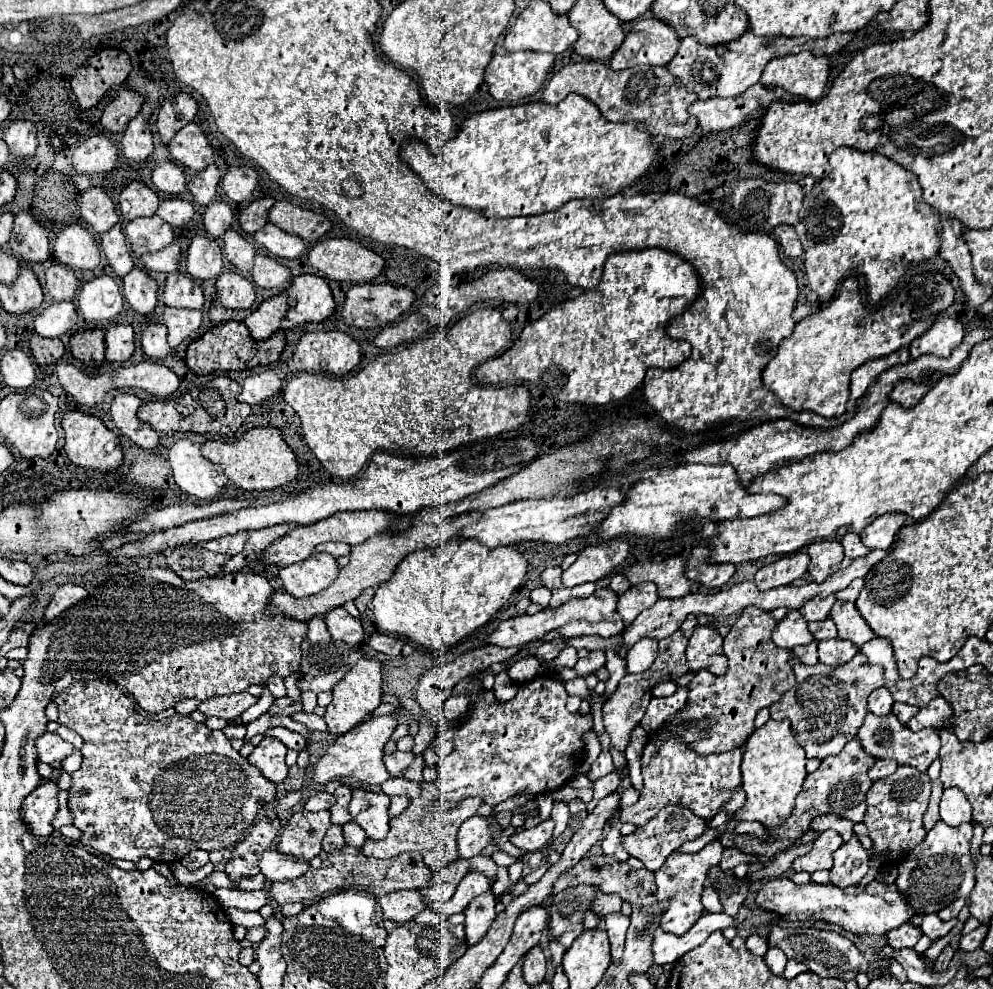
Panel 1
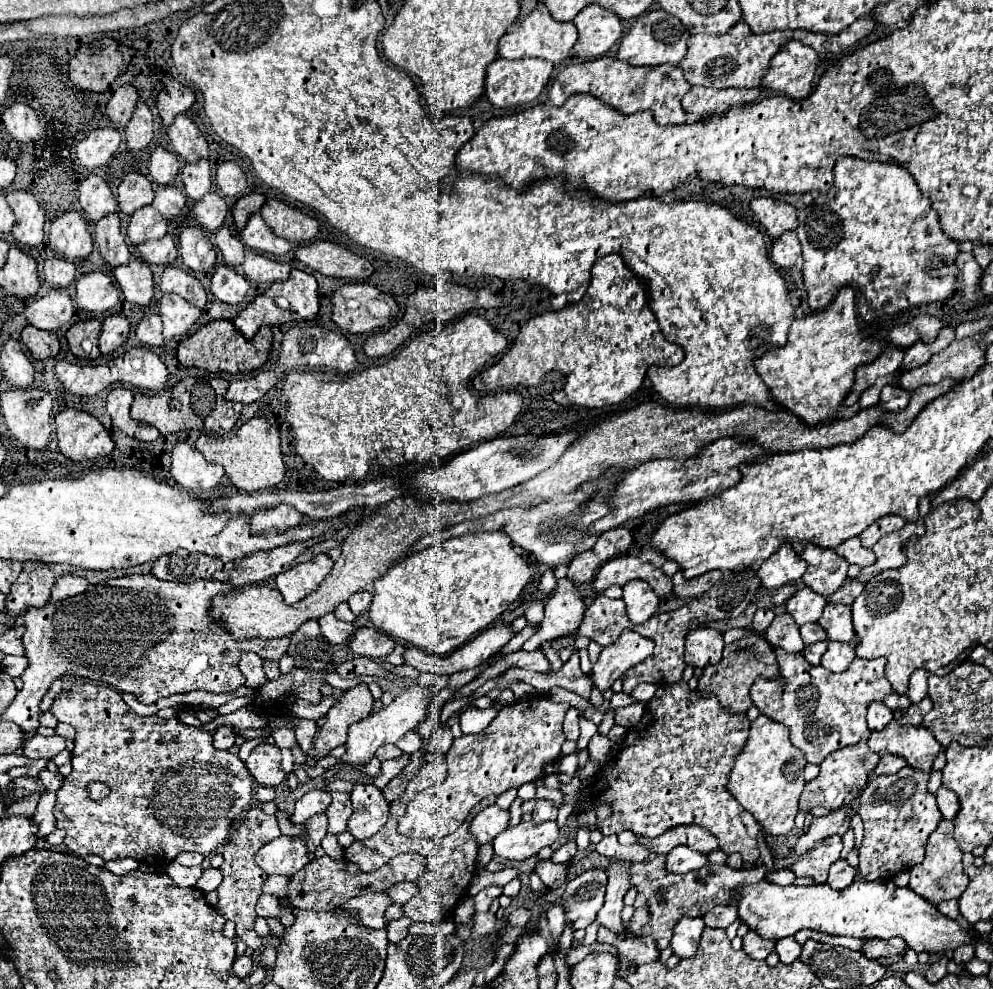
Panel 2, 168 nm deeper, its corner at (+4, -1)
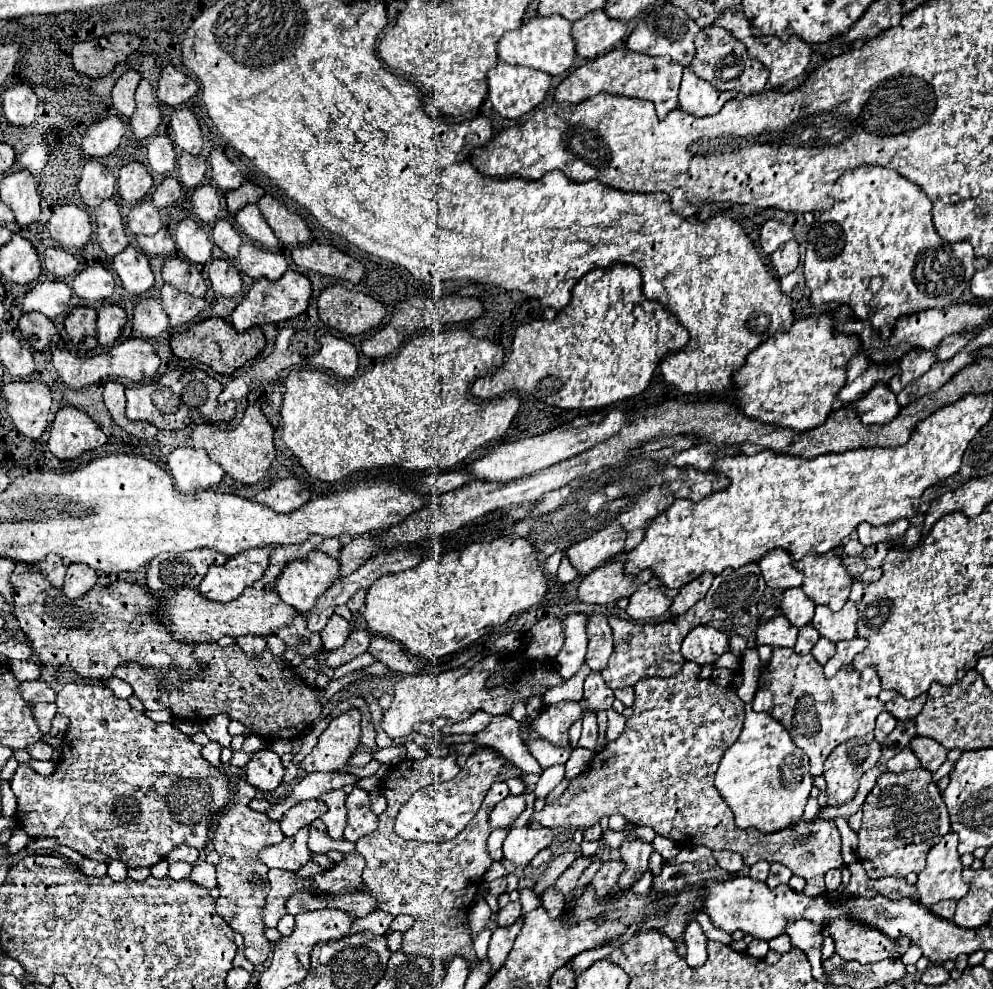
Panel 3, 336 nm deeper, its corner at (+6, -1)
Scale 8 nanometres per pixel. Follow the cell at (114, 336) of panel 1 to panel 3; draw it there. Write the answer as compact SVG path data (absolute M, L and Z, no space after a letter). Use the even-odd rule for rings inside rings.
M102 305L98 309L98 341L102 347L112 345L126 325L126 313L120 305Z

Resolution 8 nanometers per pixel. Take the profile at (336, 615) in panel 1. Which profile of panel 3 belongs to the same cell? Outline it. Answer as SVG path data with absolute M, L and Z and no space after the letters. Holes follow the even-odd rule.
M336 613L328 619L328 625L320 631L322 645L324 645L326 651L332 651L332 649L342 647L342 645L346 643L348 635L350 635L350 625L348 625L348 621L346 621L344 617L336 615Z

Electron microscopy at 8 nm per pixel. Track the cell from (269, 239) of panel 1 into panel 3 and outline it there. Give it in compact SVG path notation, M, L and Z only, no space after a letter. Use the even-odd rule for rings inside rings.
M248 205L242 211L238 211L236 215L236 223L242 227L242 231L246 233L246 237L266 249L278 249L280 241L278 237L272 233L270 225L264 221L258 205Z

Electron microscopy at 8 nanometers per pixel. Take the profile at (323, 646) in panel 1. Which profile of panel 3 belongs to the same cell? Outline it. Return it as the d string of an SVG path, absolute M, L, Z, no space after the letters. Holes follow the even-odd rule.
M298 615L294 619L294 623L278 629L274 635L278 635L288 649L296 651L302 657L312 657L312 655L322 651L320 635L316 631L308 629L308 623L302 615Z

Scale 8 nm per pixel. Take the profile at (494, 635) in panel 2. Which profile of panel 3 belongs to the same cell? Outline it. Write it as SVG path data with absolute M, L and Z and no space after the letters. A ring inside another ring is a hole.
M372 637L372 647L368 649L368 653L374 655L386 667L400 671L400 673L412 675L412 673L422 671L416 657L410 657L396 641L390 641L386 637Z

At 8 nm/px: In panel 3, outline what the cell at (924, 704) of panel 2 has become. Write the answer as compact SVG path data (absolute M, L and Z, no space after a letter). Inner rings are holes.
M918 695L916 699L898 697L886 705L886 711L892 713L898 721L912 721L922 711L924 703L926 703L926 695Z

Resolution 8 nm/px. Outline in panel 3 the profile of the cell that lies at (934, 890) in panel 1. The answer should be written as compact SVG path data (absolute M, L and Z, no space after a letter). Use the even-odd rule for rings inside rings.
M954 831L946 833L930 851L926 859L926 869L918 873L916 889L920 901L932 907L944 899L962 899L968 893L968 885L962 881L962 863L956 853L958 835Z

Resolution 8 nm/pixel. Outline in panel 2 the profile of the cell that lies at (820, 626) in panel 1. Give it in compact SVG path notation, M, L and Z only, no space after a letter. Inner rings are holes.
M806 623L806 625L800 625L800 635L802 635L804 647L812 645L814 641L826 641L826 639L828 639L826 631L824 631L818 623Z

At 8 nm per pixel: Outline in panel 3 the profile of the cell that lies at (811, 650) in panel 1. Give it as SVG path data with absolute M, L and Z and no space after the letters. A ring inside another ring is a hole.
M820 637L820 641L814 645L814 649L810 651L812 657L820 663L820 665L826 665L826 661L834 655L834 643L830 643L828 639Z

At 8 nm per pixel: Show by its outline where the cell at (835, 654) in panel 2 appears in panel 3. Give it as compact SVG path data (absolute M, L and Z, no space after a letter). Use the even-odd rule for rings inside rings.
M854 637L850 641L838 641L836 643L836 655L824 665L824 675L826 677L834 677L838 673L838 669L844 667L844 665L850 665L852 659L854 659L854 655L860 653L866 645L868 643L862 637Z

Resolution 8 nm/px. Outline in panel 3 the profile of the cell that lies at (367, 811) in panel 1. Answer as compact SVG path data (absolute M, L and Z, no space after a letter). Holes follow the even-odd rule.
M354 787L346 797L348 807L348 825L344 829L344 839L358 841L364 835L370 835L378 827L378 817L370 805L370 793L366 789Z

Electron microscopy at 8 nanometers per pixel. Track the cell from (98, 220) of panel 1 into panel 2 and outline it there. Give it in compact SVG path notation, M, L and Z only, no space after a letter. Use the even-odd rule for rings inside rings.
M88 175L80 183L80 205L90 221L100 221L106 213L116 211L116 197L108 183L98 175Z

